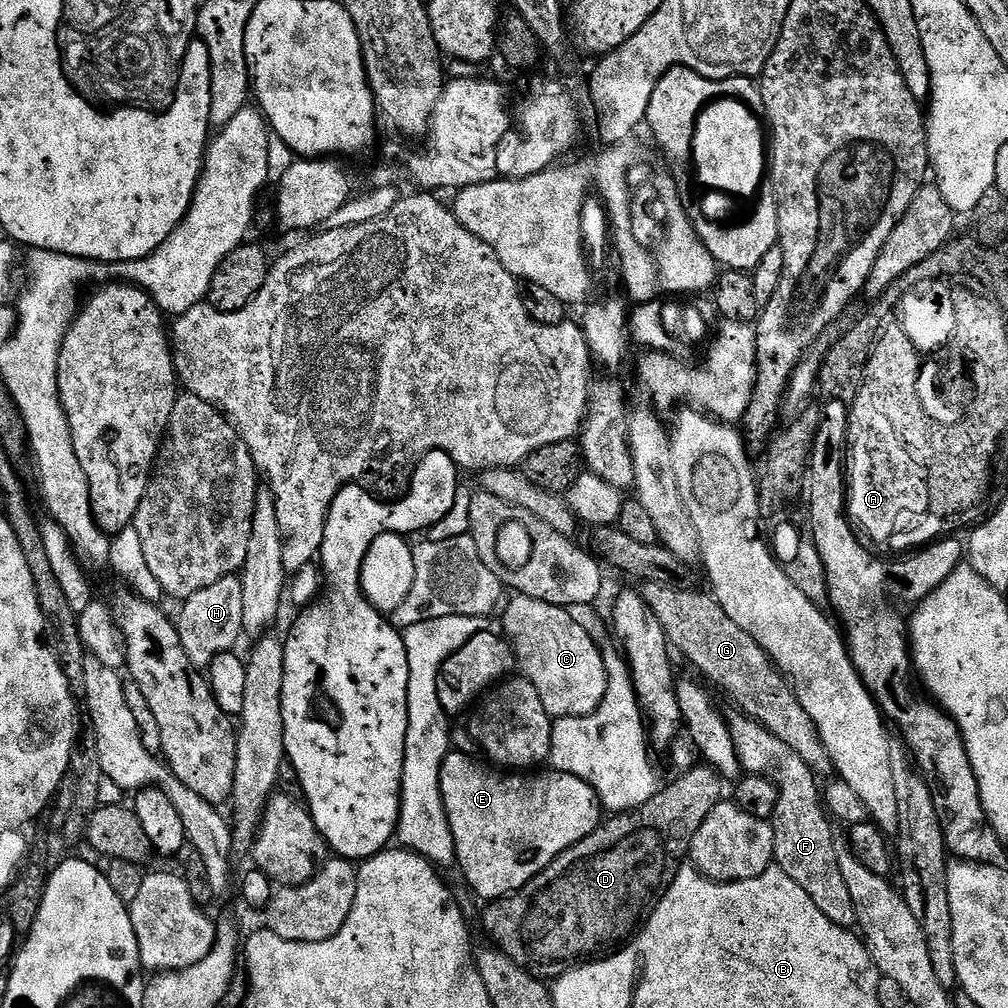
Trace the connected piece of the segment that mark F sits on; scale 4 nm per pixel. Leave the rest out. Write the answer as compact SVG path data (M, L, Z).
M732 710L726 716L729 732L733 738L733 746L743 771L749 776L760 776L768 779L777 790L777 804L770 819L774 830L774 864L782 869L810 898L814 898L814 906L830 918L839 928L849 930L857 927L853 899L846 890L845 879L838 868L835 856L836 840L828 826L829 817L822 805L822 796L816 790L817 773L813 772L782 738L774 738L770 730L766 730L756 720L744 715L739 710Z

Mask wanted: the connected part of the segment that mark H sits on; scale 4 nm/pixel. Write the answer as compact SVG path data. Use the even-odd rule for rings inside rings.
M237 575L220 579L196 594L185 597L182 610L176 617L176 630L193 669L207 669L216 656L233 651L243 637L242 586Z

